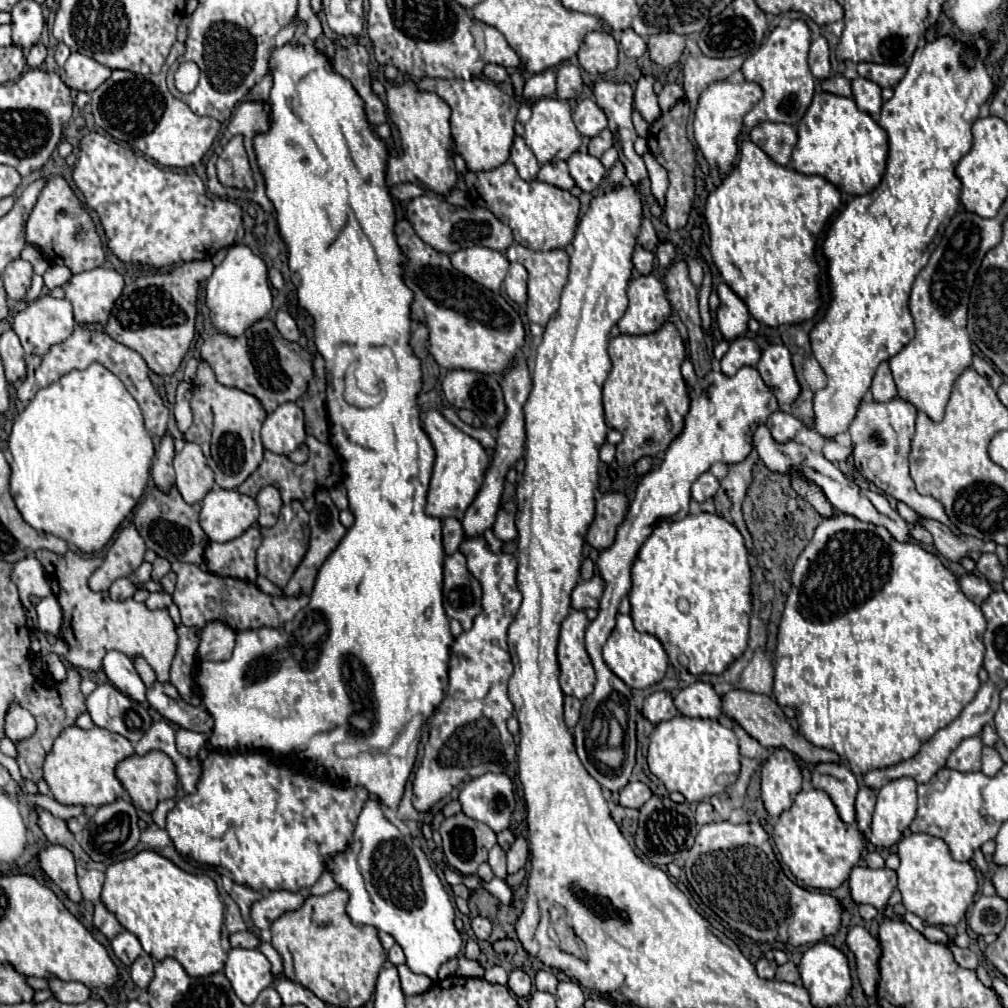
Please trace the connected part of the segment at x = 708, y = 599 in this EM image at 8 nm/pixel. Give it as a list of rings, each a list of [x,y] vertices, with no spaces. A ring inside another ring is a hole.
[[[702,512],[698,516],[688,514],[678,522],[662,520],[642,544],[632,564],[632,590],[628,598],[632,604],[630,616],[634,620],[634,628],[656,636],[674,668],[682,668],[678,656],[684,654],[688,658],[686,670],[690,674],[722,674],[748,644],[748,616],[752,612],[750,578],[748,550],[742,534],[722,516]]]

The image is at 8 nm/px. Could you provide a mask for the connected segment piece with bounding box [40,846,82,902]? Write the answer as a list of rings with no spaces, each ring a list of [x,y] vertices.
[[[48,846],[40,852],[42,870],[68,894],[72,902],[82,902],[82,892],[76,878],[74,856],[64,846]]]

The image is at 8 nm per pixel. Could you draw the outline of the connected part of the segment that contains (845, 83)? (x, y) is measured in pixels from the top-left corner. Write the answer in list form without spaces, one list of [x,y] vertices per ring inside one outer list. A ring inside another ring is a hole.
[[[830,77],[821,82],[821,88],[839,96],[852,96],[851,81],[844,77]]]

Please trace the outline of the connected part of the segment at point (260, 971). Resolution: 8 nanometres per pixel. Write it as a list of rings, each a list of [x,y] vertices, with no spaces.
[[[230,950],[224,974],[244,1004],[252,1004],[256,996],[272,984],[270,962],[260,950]]]

